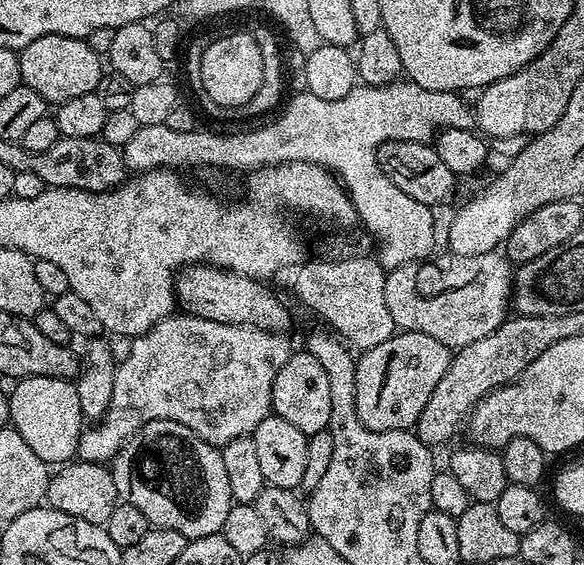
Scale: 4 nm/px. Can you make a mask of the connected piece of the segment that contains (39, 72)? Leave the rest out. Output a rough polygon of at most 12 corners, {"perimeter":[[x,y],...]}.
{"perimeter":[[41,37],[21,49],[22,84],[49,105],[96,91],[88,41]]}

